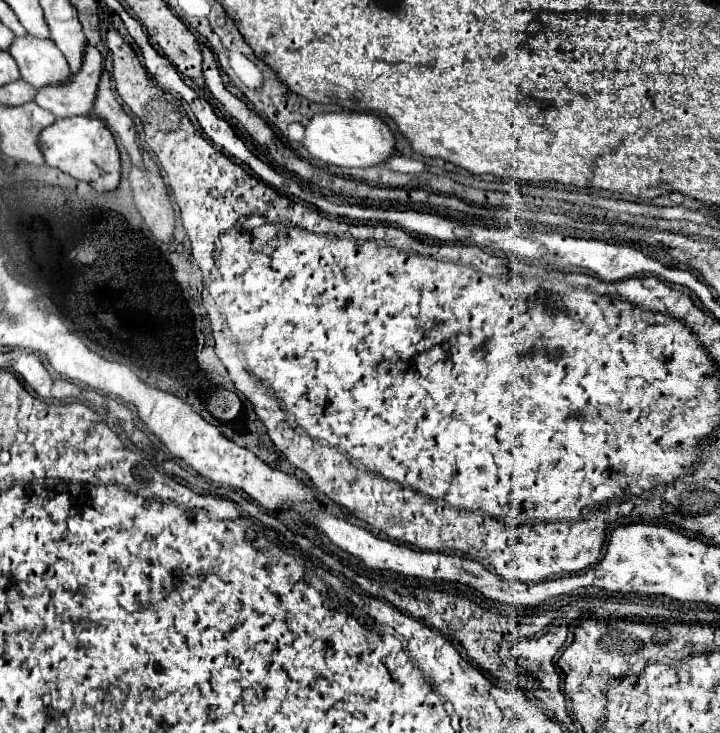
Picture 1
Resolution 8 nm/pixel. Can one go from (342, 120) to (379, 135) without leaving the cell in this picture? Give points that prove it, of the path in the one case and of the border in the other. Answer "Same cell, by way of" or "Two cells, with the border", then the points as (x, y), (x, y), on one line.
Same cell, by way of (354, 123)

